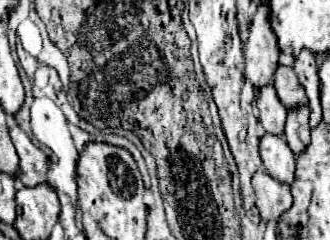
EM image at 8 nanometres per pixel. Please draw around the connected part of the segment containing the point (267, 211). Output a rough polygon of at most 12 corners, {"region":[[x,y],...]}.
{"region":[[266,172],[252,186],[266,224],[278,222],[292,206],[290,186]]}

